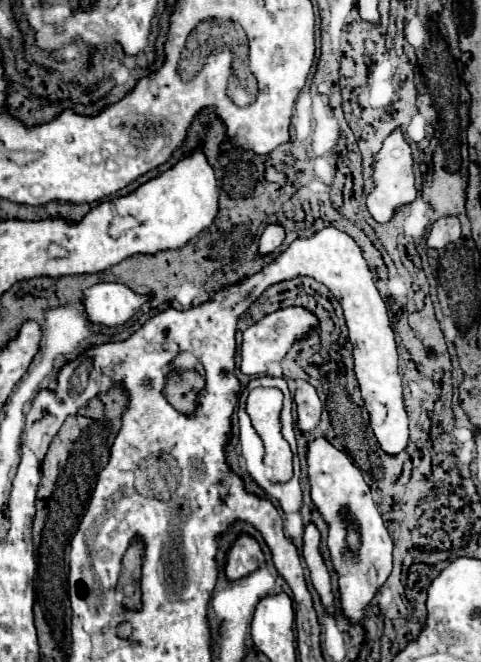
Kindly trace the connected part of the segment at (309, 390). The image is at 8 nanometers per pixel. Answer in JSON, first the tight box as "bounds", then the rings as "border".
{"bounds":[294,381,322,431],"border":[[[298,381],[298,389],[294,393],[294,403],[298,409],[297,426],[302,431],[314,429],[320,423],[322,413],[322,403],[316,389],[306,381]]]}

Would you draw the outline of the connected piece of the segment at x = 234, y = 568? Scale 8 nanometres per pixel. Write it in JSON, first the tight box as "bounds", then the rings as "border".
{"bounds":[224,533,266,583],"border":[[[242,533],[226,553],[224,575],[230,583],[238,581],[238,579],[250,575],[252,571],[256,571],[264,561],[266,561],[266,555],[264,555],[260,543],[256,541],[256,537]]]}

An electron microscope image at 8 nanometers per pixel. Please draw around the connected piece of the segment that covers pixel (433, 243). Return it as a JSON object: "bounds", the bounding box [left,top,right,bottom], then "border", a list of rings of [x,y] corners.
{"bounds":[426,217,460,249],"border":[[[442,217],[432,225],[426,245],[434,249],[442,249],[444,245],[456,241],[460,237],[460,221],[458,217]]]}

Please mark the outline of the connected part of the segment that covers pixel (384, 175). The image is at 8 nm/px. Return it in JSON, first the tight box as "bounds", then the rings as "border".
{"bounds":[366,127,418,223],"border":[[[396,127],[384,141],[384,147],[380,149],[380,153],[374,157],[374,175],[372,175],[376,187],[374,191],[368,195],[366,205],[368,211],[372,213],[372,217],[378,223],[388,223],[398,209],[410,205],[416,195],[418,195],[418,187],[416,187],[416,175],[414,175],[414,159],[412,159],[412,149],[402,133],[400,127]]]}

